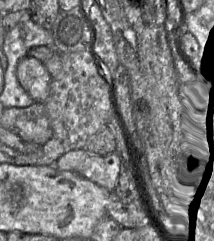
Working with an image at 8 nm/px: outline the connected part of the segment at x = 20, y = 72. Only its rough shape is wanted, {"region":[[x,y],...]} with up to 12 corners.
{"region":[[24,57],[17,79],[35,102],[48,99],[53,78],[44,63]]}

